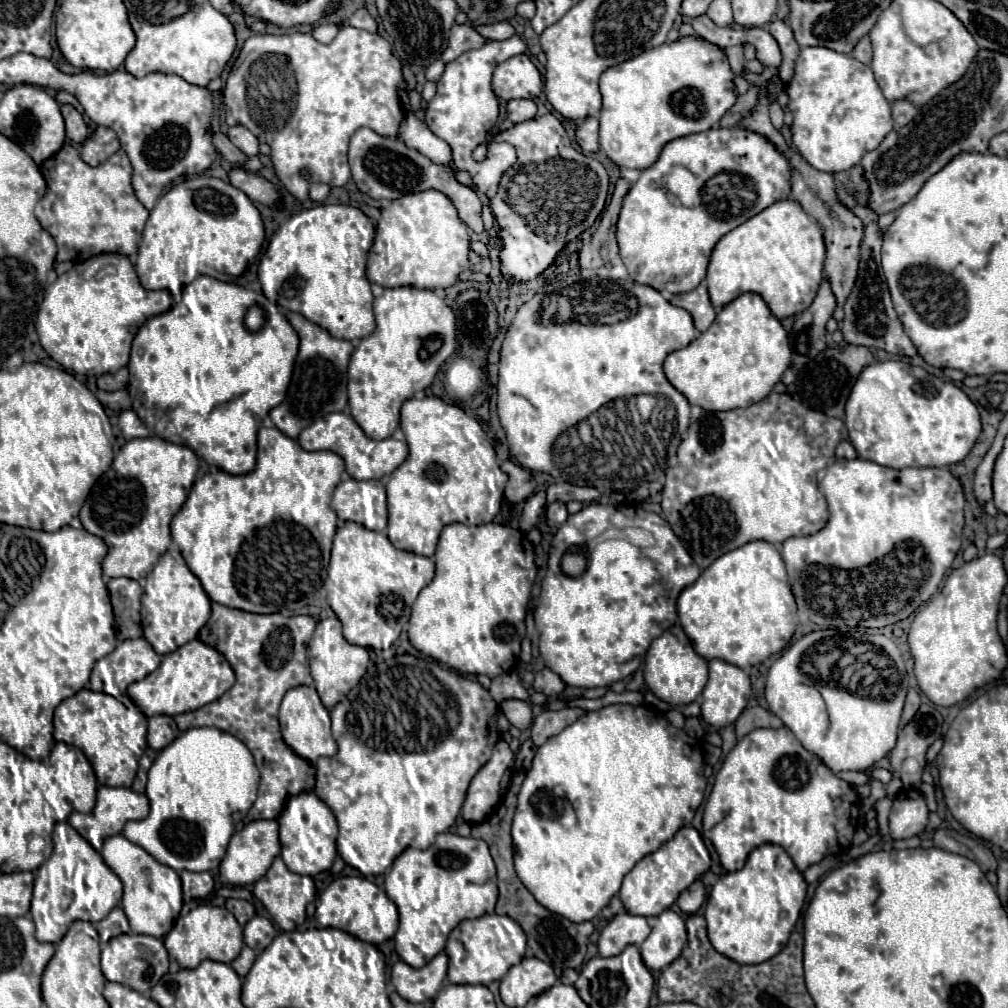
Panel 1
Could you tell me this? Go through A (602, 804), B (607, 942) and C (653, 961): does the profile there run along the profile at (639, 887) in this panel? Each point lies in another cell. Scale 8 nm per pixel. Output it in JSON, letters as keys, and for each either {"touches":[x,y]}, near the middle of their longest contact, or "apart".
{"A":{"touches":[648,854]},"B":{"touches":[636,914]},"C":{"touches":[660,913]}}

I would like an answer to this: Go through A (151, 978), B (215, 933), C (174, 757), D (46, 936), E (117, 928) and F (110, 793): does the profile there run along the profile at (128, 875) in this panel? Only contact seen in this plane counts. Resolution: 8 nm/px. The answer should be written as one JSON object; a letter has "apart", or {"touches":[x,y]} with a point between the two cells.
{"A":{"touches":[147,934]},"B":{"touches":[171,926]},"C":{"touches":[149,853]},"D":{"touches":[114,874]},"E":{"touches":[126,918]},"F":{"touches":[107,838]}}

